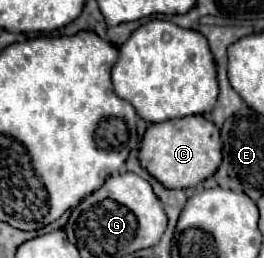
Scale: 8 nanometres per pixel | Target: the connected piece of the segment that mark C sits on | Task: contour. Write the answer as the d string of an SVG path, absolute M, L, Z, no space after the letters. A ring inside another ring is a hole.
M193 115L189 119L169 119L163 123L153 123L147 127L141 149L139 161L167 189L187 189L203 183L211 177L223 161L219 129L213 121L203 115Z

